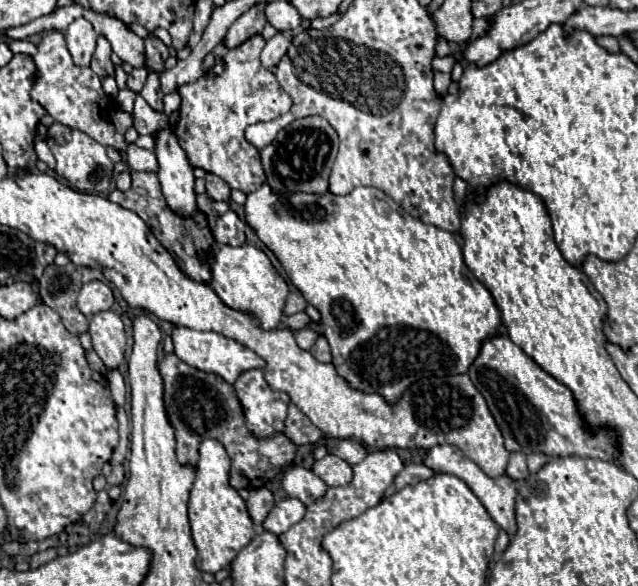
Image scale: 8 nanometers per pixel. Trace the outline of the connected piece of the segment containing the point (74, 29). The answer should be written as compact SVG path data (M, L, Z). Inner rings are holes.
M76 19L64 33L66 43L68 43L68 51L74 59L76 65L88 65L90 57L96 49L96 39L98 35L94 33L92 25L86 19Z

